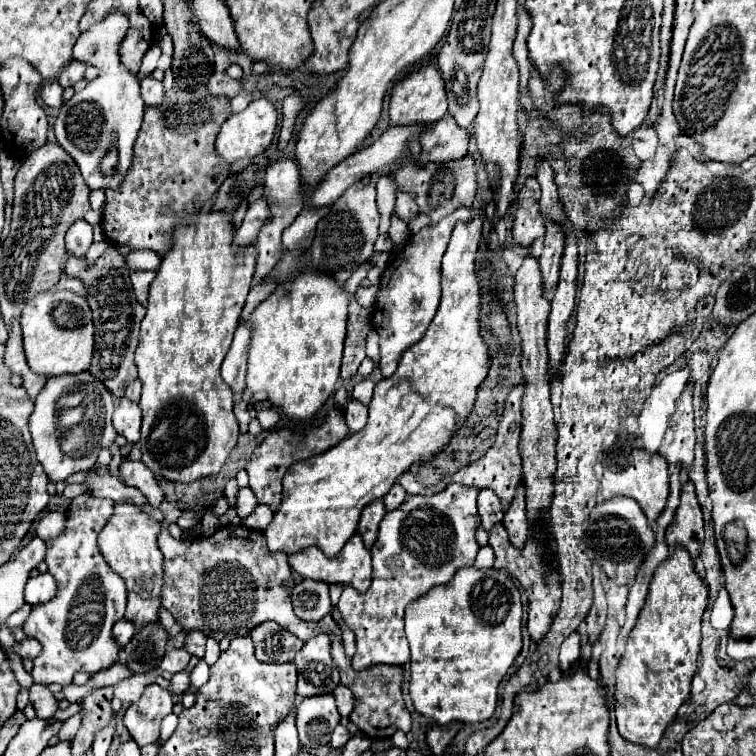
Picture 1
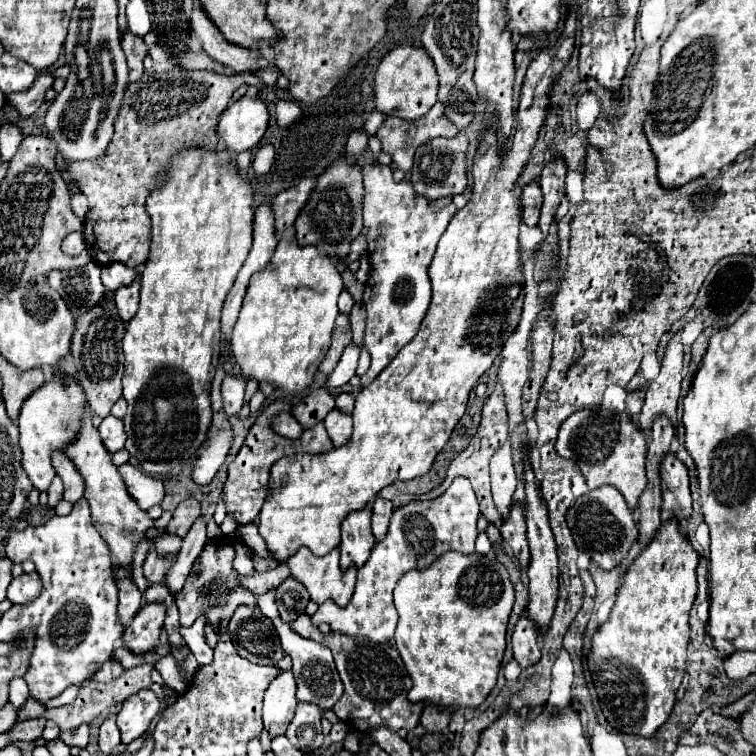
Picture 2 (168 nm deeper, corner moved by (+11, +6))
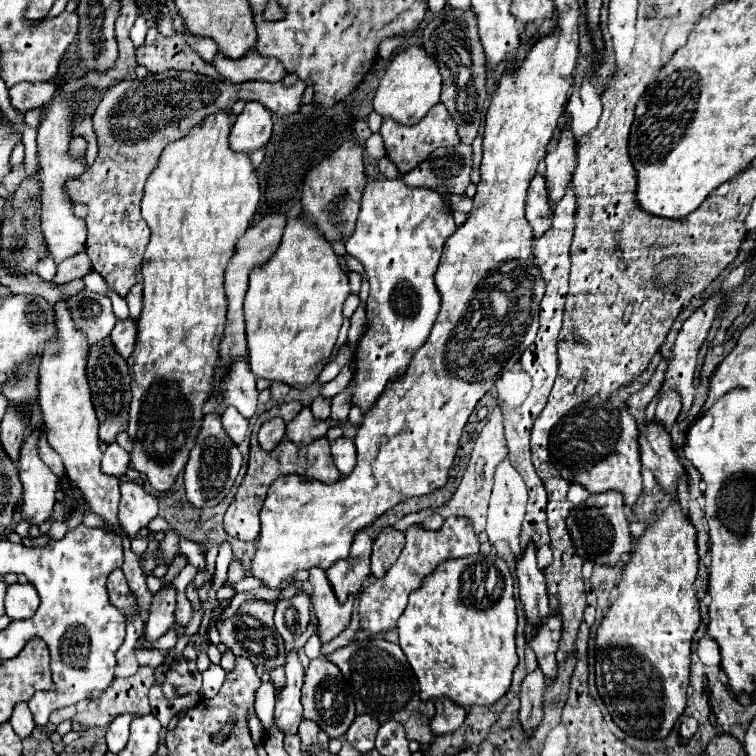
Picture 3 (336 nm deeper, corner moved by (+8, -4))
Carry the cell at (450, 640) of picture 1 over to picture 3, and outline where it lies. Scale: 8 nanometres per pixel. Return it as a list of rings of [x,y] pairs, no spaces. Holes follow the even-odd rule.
[[[475,554],[467,560],[441,562],[431,572],[431,576],[423,580],[421,588],[409,594],[407,608],[397,622],[399,646],[417,676],[421,700],[445,696],[463,708],[495,704],[509,690],[511,674],[517,666],[515,628],[517,612],[513,596],[513,578],[505,560],[495,554]]]

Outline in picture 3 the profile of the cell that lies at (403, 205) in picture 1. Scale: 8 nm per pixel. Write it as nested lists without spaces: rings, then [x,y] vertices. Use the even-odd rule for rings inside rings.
[[[399,178],[367,180],[361,212],[357,218],[357,228],[351,240],[347,240],[345,244],[347,254],[357,258],[365,266],[365,274],[371,284],[371,292],[367,298],[367,326],[359,340],[359,348],[355,356],[357,386],[353,390],[353,404],[361,406],[363,412],[371,404],[375,404],[375,400],[379,398],[379,394],[383,392],[389,380],[393,380],[395,376],[401,376],[407,370],[411,356],[423,346],[423,342],[429,336],[441,302],[439,292],[435,288],[434,274],[439,266],[443,244],[455,232],[455,228],[457,224],[453,220],[451,208],[443,202],[443,198],[437,192],[427,188],[411,188]]]

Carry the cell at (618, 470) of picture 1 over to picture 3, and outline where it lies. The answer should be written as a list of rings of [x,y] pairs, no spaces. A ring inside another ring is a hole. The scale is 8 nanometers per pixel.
[[[591,398],[581,406],[573,408],[551,432],[551,464],[559,474],[585,486],[591,494],[617,490],[625,498],[625,506],[633,508],[643,494],[641,484],[641,452],[639,452],[639,428],[627,404],[619,398],[607,402]]]

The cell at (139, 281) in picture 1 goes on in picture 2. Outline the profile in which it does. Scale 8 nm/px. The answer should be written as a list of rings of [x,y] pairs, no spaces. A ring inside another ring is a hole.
[[[136,278],[136,282],[132,286],[122,286],[114,292],[114,304],[124,322],[128,322],[136,314],[138,294],[140,294],[140,278]]]

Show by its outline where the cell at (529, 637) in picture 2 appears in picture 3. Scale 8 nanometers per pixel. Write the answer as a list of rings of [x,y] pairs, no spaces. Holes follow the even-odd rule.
[[[537,668],[529,672],[521,684],[521,708],[519,708],[519,722],[527,736],[531,736],[533,728],[541,722],[543,716],[543,690],[545,690],[545,674]]]

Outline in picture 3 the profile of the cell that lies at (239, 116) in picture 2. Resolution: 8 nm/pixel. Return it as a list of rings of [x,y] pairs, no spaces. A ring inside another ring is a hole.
[[[247,102],[243,112],[235,118],[229,134],[229,146],[235,152],[251,154],[263,148],[273,132],[273,118],[259,102]]]

